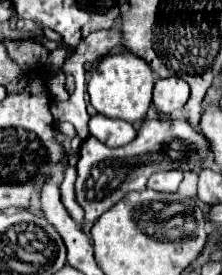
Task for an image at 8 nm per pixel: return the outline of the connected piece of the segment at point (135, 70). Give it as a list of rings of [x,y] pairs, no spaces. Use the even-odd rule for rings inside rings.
[[[126,51],[118,55],[106,55],[98,63],[98,67],[92,71],[92,77],[88,81],[88,95],[90,95],[90,103],[100,115],[136,123],[136,121],[144,121],[148,113],[148,107],[152,103],[152,87],[154,87],[152,69],[146,65],[144,59]]]

